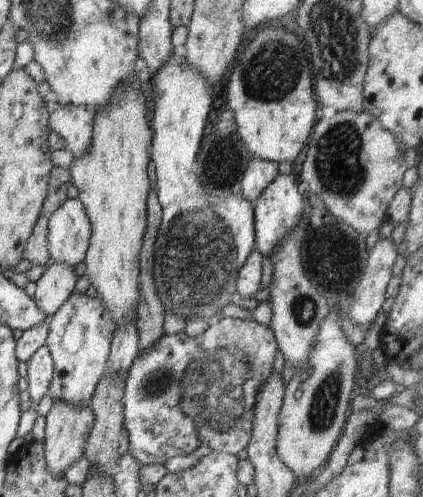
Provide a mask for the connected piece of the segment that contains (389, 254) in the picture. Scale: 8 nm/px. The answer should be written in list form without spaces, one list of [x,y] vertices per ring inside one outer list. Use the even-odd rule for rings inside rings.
[[[381,238],[370,250],[366,272],[353,294],[353,304],[348,316],[356,327],[372,325],[382,304],[386,286],[392,278],[392,266],[396,262],[397,245],[391,238]]]

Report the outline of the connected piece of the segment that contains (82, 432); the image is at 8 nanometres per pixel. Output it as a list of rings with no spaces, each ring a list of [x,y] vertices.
[[[53,399],[53,405],[46,416],[45,461],[49,471],[63,473],[73,462],[83,456],[82,448],[87,444],[87,438],[94,424],[92,409],[88,406],[77,407],[72,403]]]

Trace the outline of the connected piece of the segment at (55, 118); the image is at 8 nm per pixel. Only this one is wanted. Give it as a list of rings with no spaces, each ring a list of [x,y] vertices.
[[[59,105],[52,114],[49,114],[49,128],[59,134],[73,157],[84,154],[93,131],[92,108],[76,105]]]

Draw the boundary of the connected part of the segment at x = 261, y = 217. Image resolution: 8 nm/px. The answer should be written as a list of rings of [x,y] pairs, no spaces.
[[[277,174],[272,182],[268,183],[263,193],[256,199],[254,204],[255,220],[255,249],[260,251],[263,256],[269,257],[272,249],[298,224],[306,221],[302,212],[302,195],[298,192],[298,184],[295,177],[284,174]]]

